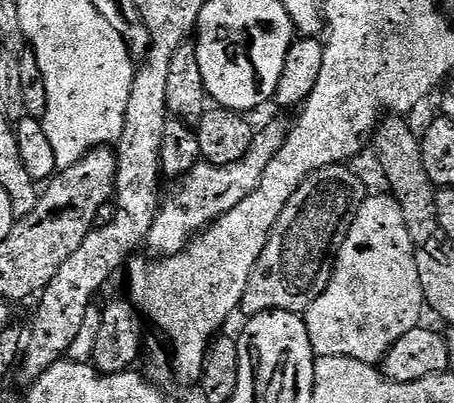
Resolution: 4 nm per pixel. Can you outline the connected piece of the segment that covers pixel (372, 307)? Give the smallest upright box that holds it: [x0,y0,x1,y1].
[304,192,424,364]

